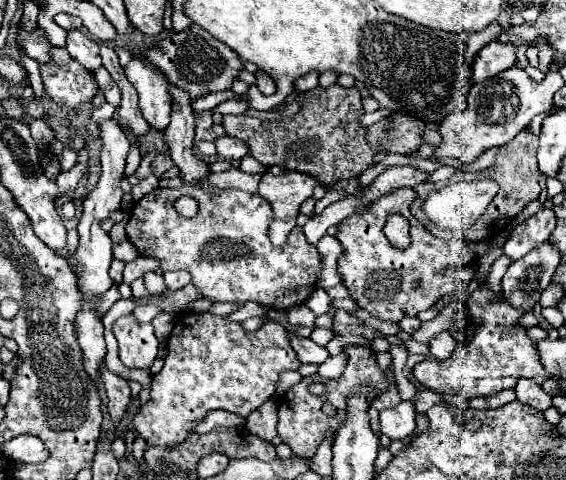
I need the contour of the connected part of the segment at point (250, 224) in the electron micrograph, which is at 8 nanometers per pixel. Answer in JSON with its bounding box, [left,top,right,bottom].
[126,187,320,309]

